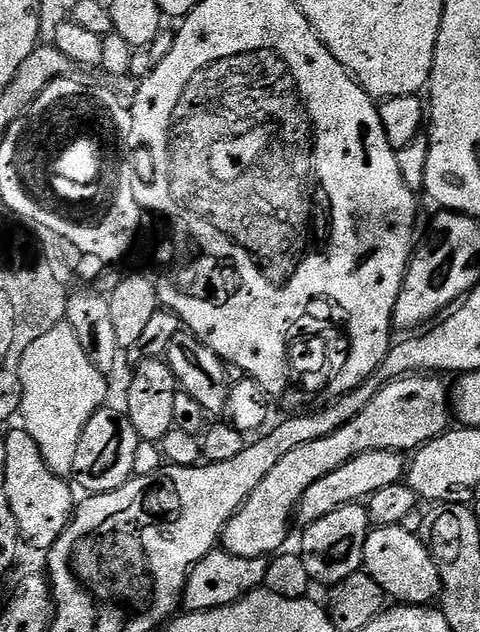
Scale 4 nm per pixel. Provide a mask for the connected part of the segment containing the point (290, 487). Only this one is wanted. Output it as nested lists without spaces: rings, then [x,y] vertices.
[[[413,374],[407,378],[396,378],[393,382],[386,382],[381,390],[374,396],[374,400],[370,400],[370,404],[366,404],[366,408],[362,408],[362,412],[358,412],[358,416],[354,416],[354,420],[350,420],[350,424],[346,424],[342,428],[338,428],[338,432],[330,432],[330,436],[322,436],[322,440],[310,440],[310,444],[301,444],[299,448],[293,448],[281,462],[279,462],[268,475],[266,480],[262,480],[262,484],[258,484],[258,488],[254,488],[254,492],[250,492],[248,499],[236,509],[236,514],[228,521],[228,525],[224,527],[222,535],[223,549],[229,550],[234,556],[250,556],[251,558],[268,558],[277,552],[285,549],[284,541],[288,538],[288,521],[293,521],[296,513],[296,506],[302,500],[302,496],[306,492],[306,488],[310,488],[310,484],[314,484],[314,480],[322,480],[322,476],[326,476],[330,472],[334,472],[334,468],[342,468],[342,464],[346,464],[354,456],[358,456],[362,452],[374,452],[375,450],[399,450],[401,452],[415,452],[421,446],[425,446],[431,438],[436,438],[443,434],[450,426],[450,390],[446,385],[445,379],[440,376],[429,376],[426,374]]]

